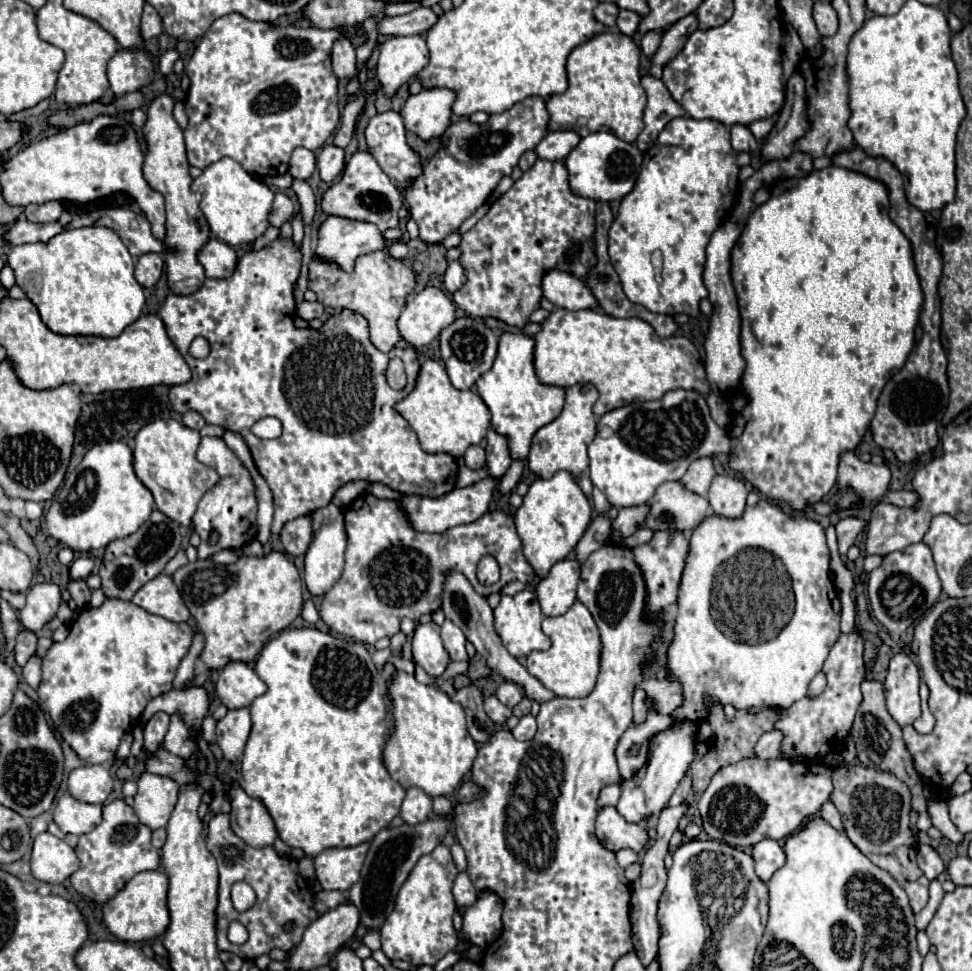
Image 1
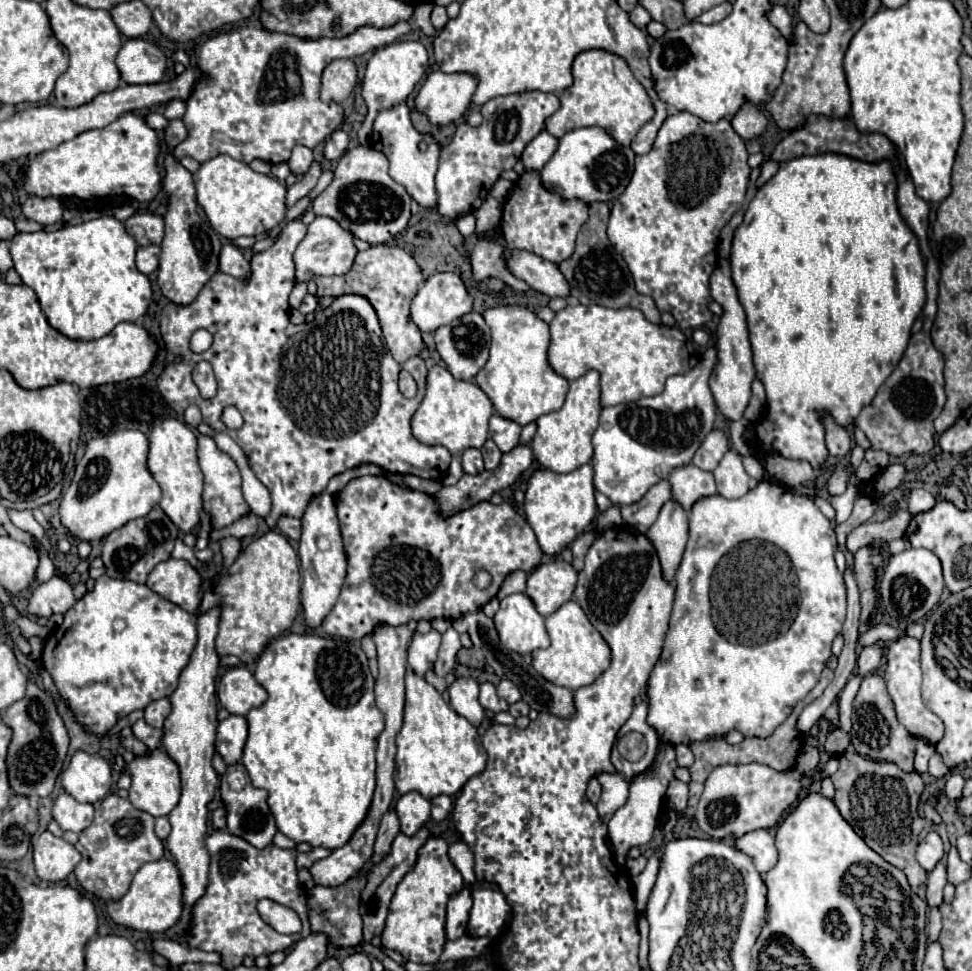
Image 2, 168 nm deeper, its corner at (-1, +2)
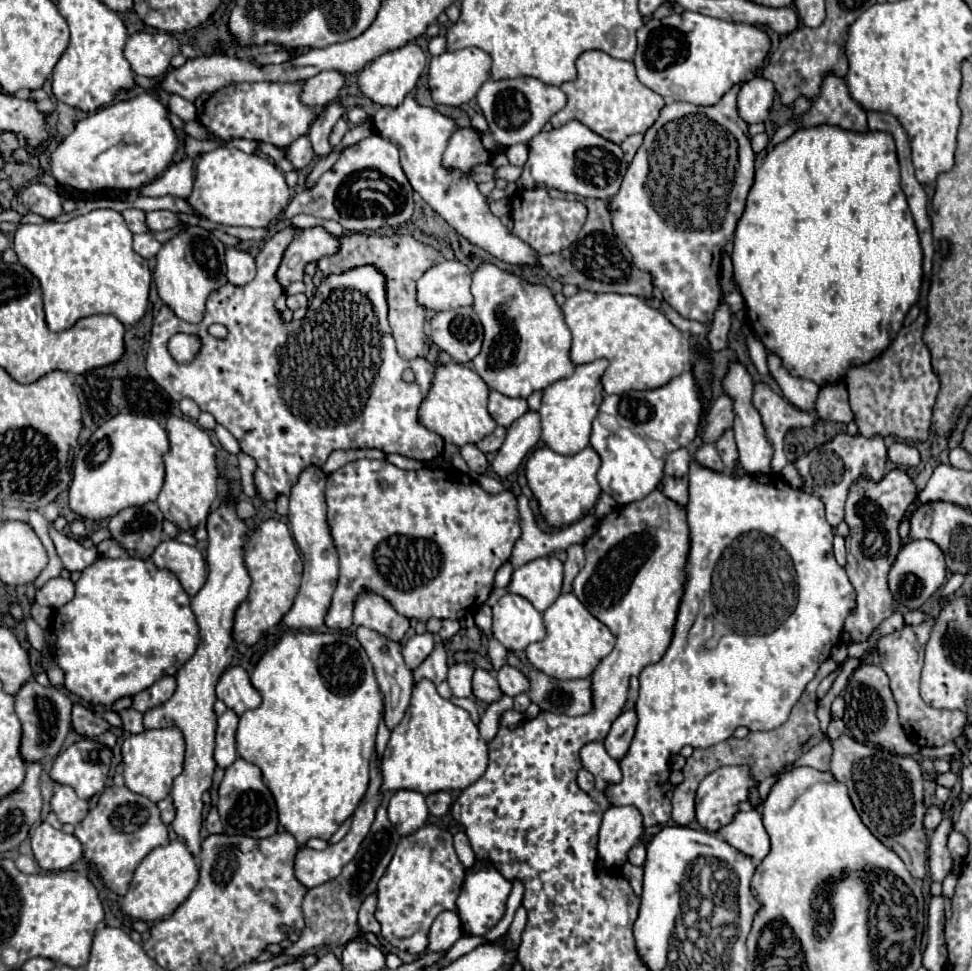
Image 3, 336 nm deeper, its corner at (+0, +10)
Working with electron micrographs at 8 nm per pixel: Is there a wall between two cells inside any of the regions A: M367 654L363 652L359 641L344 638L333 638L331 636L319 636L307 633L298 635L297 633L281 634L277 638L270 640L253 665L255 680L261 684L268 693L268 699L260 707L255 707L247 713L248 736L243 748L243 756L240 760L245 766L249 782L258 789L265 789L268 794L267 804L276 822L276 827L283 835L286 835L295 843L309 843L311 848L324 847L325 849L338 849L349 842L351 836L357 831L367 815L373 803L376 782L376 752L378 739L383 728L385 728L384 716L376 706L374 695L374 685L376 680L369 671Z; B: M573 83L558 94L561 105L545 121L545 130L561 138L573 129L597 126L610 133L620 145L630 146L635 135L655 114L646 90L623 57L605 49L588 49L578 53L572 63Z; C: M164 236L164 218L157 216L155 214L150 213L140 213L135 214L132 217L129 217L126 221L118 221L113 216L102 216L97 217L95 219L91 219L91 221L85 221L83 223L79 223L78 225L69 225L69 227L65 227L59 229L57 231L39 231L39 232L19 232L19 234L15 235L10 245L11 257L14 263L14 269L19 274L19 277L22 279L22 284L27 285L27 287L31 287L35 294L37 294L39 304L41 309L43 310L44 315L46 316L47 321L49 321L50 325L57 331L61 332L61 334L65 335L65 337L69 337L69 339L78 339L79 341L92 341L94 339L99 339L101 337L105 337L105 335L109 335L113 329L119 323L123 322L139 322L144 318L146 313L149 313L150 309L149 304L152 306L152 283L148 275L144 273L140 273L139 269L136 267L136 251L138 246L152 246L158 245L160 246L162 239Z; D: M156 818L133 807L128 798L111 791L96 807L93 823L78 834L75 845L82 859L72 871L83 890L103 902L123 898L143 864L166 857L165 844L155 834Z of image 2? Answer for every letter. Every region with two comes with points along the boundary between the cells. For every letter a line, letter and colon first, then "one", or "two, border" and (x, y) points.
A: one
B: one
C: two, border (124, 222), (124, 228), (138, 245)
D: one

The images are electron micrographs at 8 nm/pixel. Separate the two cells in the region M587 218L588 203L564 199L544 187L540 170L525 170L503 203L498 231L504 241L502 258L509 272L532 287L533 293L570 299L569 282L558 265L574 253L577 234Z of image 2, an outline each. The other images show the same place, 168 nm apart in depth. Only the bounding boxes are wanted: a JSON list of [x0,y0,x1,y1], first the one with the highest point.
[[498,170,588,265],[505,250,570,299]]

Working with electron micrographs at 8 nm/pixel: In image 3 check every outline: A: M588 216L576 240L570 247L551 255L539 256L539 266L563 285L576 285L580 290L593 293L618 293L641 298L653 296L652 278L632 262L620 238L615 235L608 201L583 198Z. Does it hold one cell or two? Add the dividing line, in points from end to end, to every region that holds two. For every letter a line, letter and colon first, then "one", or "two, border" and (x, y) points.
A: one

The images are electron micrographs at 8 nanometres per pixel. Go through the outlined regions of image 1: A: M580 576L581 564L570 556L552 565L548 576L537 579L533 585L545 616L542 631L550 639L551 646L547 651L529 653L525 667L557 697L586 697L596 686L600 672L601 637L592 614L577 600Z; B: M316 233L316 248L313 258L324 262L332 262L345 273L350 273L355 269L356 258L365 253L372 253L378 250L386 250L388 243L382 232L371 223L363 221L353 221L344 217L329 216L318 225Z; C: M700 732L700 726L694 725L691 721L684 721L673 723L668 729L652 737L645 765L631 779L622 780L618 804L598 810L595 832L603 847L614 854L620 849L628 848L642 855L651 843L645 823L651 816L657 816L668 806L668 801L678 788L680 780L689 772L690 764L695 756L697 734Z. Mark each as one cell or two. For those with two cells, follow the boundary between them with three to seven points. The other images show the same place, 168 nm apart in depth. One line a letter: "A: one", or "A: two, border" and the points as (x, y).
A: two, border (577, 600), (563, 613), (555, 616), (545, 616)
B: one
C: two, border (615, 806), (614, 808), (629, 822), (644, 823)

